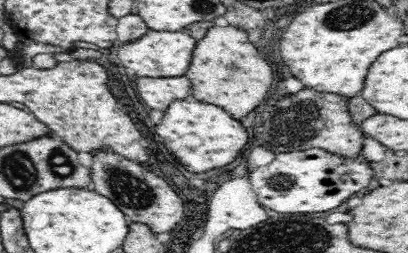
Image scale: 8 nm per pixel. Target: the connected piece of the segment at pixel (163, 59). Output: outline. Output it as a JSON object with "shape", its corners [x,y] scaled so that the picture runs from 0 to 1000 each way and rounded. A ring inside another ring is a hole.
{"shape":[[[363,111],[360,130],[341,154],[299,170],[287,217],[294,245],[326,273],[341,304],[449,304],[458,289],[478,174],[478,154],[444,119]]]}

